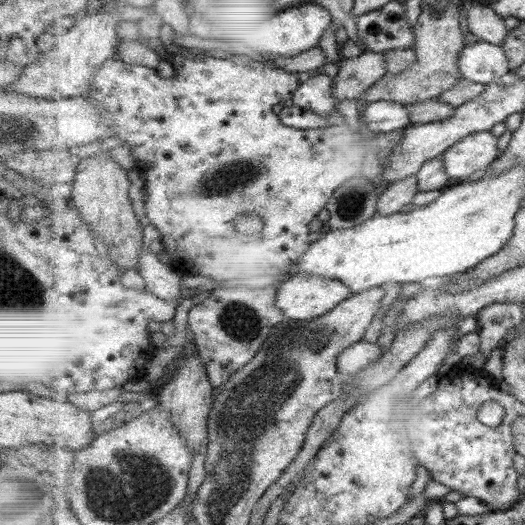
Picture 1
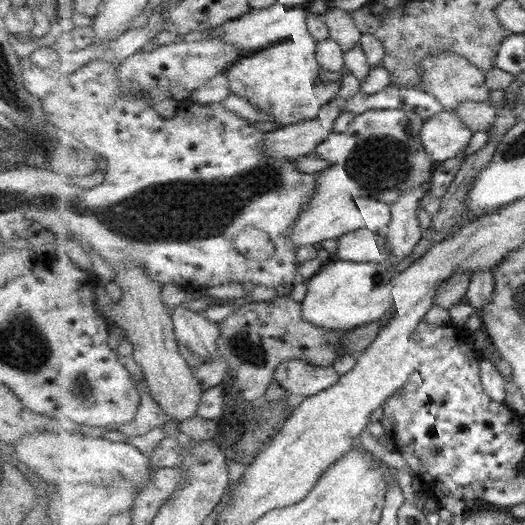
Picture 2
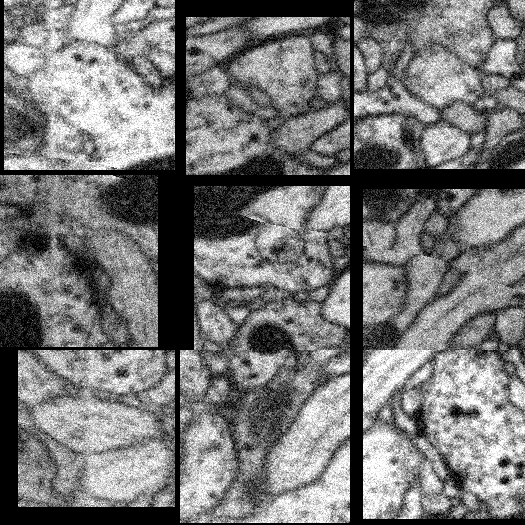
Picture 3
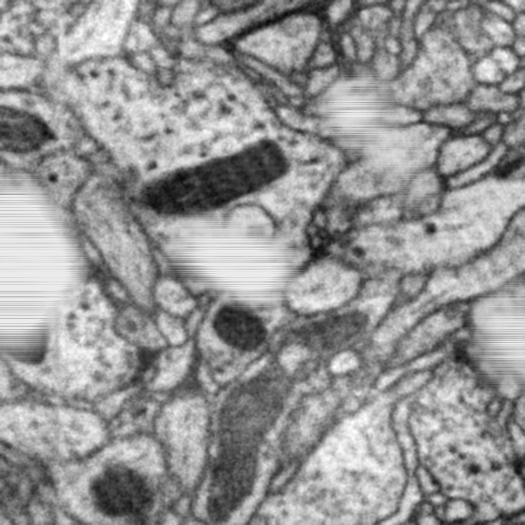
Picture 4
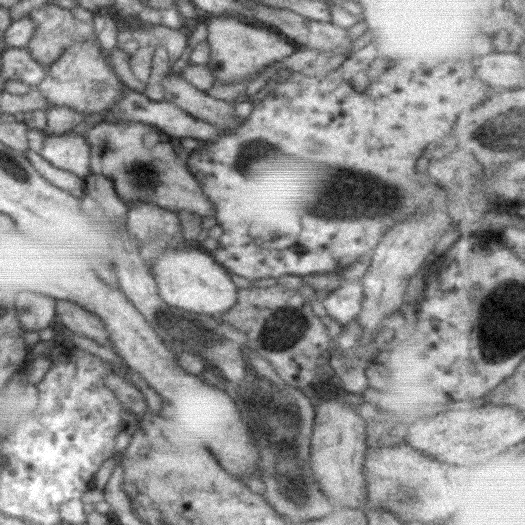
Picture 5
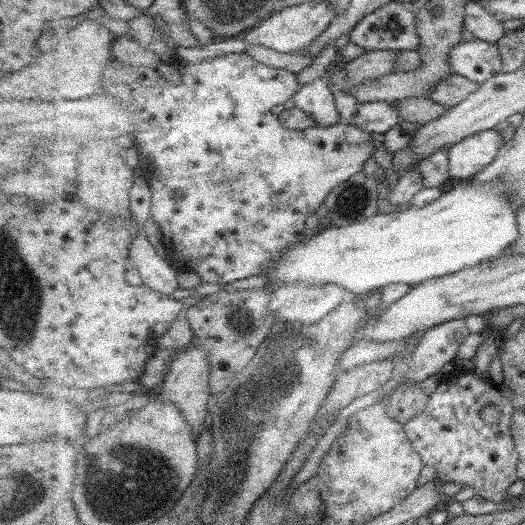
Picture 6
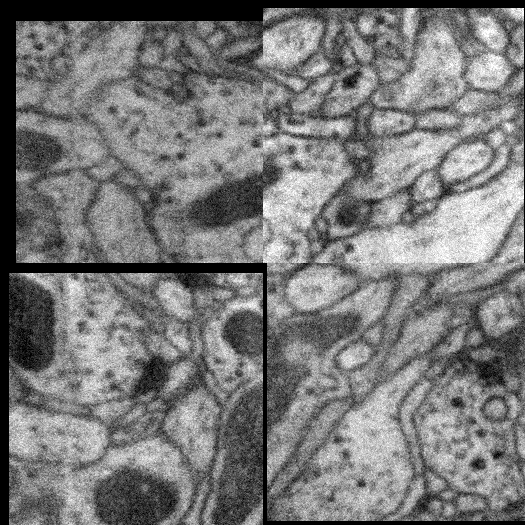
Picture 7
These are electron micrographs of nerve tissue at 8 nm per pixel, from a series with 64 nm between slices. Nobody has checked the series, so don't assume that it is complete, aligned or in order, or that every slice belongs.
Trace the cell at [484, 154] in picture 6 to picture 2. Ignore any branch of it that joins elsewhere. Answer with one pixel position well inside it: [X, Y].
[445, 136]

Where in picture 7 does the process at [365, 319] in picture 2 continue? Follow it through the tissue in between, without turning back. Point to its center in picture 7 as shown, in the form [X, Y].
[318, 287]

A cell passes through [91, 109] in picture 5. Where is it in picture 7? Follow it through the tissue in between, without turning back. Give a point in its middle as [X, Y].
[438, 79]

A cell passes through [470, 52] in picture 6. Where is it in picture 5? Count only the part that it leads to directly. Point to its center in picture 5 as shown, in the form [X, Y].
[15, 63]

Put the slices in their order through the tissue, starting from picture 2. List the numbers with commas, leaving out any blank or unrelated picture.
2, 3, 5, 4, 7, 1, 6

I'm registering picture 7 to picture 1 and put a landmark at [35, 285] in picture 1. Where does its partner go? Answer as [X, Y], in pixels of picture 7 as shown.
[44, 295]

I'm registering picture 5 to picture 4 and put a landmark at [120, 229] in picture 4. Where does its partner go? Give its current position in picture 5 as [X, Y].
[404, 229]

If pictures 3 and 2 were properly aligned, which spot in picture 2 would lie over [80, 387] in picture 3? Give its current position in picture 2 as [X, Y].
[54, 417]

